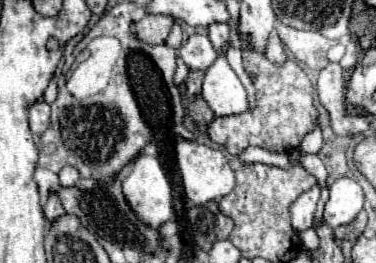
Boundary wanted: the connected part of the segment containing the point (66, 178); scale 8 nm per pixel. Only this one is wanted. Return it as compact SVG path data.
M66 166L66 168L60 170L58 176L60 176L62 186L74 186L78 182L78 178L80 178L80 172L74 166Z

